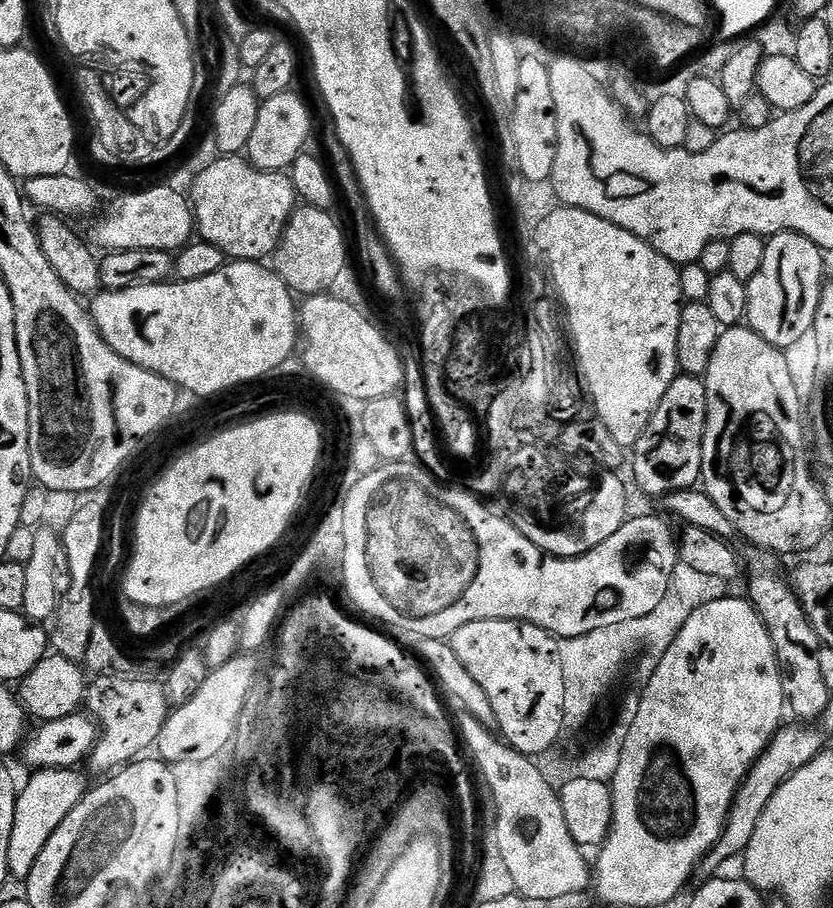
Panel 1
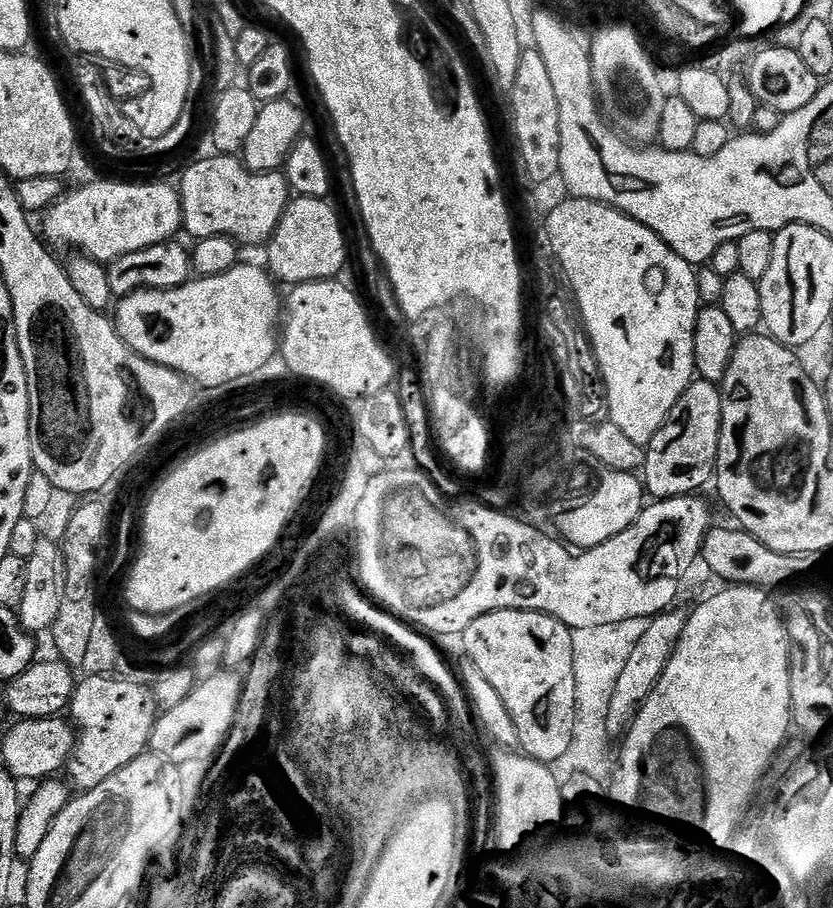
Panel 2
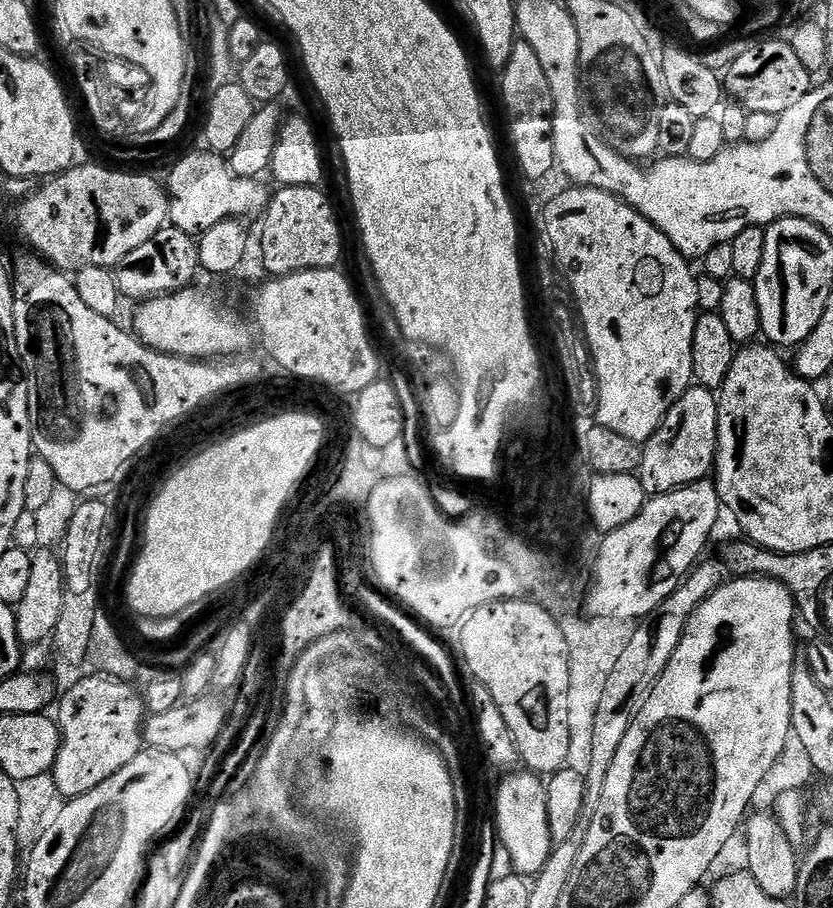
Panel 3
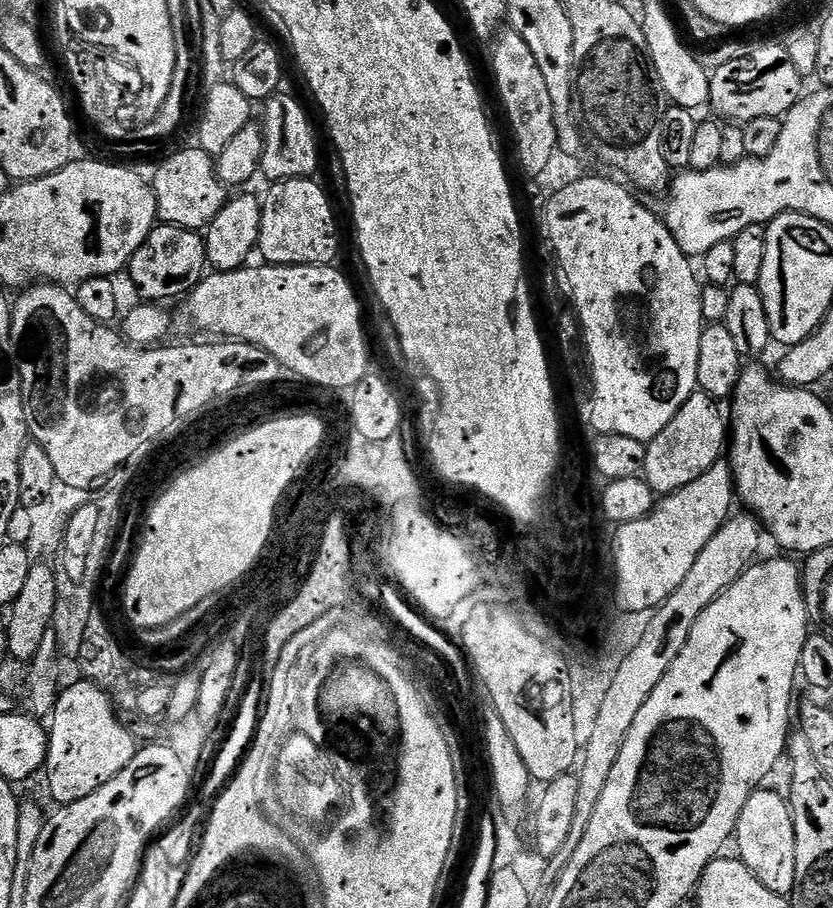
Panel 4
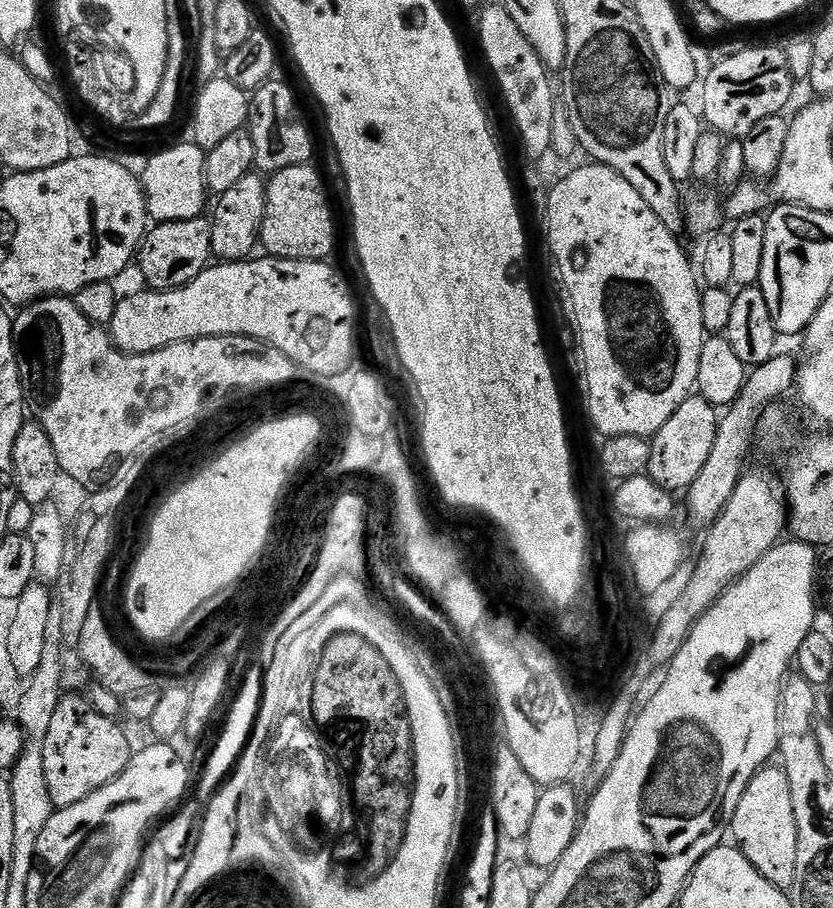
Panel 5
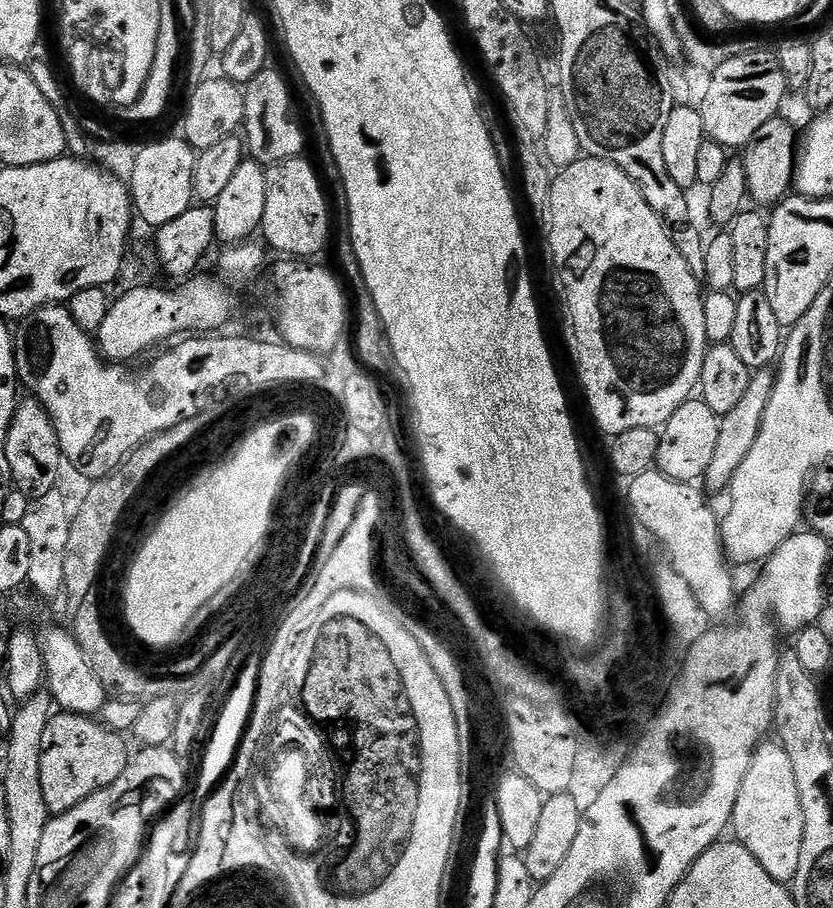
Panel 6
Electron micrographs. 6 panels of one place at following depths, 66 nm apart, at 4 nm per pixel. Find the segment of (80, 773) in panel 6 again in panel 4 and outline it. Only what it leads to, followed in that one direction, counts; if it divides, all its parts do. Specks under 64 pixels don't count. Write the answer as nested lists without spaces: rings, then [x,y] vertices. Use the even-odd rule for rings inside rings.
[[[91,680],[77,681],[61,691],[48,728],[48,757],[43,771],[48,772],[48,792],[56,806],[90,798],[110,778],[122,774],[138,751],[138,741],[119,721],[117,705],[112,705],[108,697],[111,695]]]

